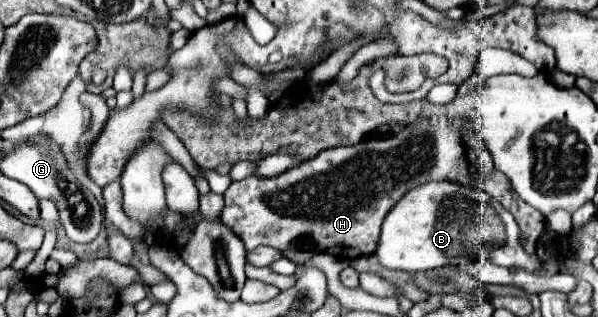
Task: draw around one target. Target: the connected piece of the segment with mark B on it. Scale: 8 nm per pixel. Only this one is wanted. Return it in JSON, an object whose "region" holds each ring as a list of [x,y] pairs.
{"region":[[[451,181],[425,183],[399,199],[383,221],[377,257],[383,267],[409,273],[429,271],[409,267],[437,269],[445,265],[469,265],[483,257],[489,257],[501,267],[517,267],[527,273],[539,273],[543,269],[543,263],[523,249],[517,221],[499,201],[483,189]]]}

